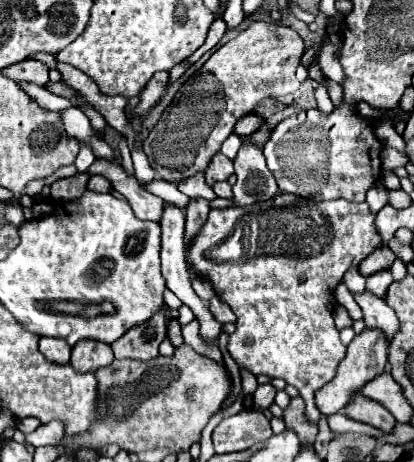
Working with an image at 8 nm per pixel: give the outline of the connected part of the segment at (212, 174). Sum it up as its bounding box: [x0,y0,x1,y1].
[204,151,234,187]

